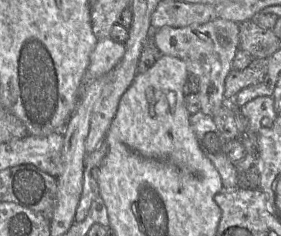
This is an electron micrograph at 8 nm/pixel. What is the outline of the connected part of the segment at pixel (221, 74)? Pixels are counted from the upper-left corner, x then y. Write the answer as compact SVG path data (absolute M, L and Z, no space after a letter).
M215 19L186 27L164 26L151 35L162 55L180 58L185 62L189 75L195 75L199 79L197 94L200 111L211 117L224 105L225 80L232 70L232 61L239 50L239 24L230 20Z

